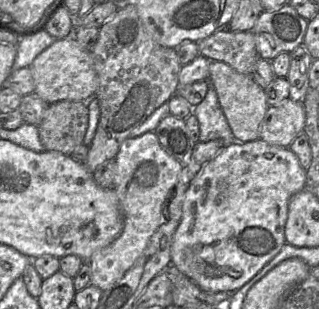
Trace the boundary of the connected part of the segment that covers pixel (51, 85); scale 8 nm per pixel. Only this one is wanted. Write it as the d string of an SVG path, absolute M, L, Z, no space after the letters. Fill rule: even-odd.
M70 36L54 40L34 59L30 69L35 84L34 93L49 104L63 100L88 101L95 95L98 87L90 49L83 48Z

